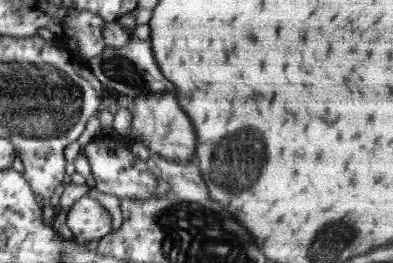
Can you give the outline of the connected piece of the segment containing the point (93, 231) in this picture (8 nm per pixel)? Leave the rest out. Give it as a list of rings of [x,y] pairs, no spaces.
[[[88,195],[69,208],[66,223],[74,235],[73,241],[81,245],[93,240],[101,241],[112,230],[109,212]]]

